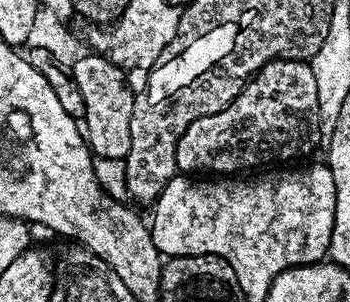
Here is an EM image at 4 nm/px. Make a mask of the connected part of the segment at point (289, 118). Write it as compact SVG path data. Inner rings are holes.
M277 58L276 61L264 64L264 68L258 70L258 73L242 87L238 98L232 100L232 104L228 104L220 112L209 114L208 116L200 116L200 120L192 120L192 124L188 124L184 136L180 136L180 140L176 144L176 164L178 165L178 170L186 176L234 176L239 172L253 171L250 170L253 166L270 166L273 162L290 162L293 158L302 158L305 154L310 154L317 148L318 137L323 137L323 134L322 119L318 116L316 76L314 75L313 65L309 61L297 58Z

